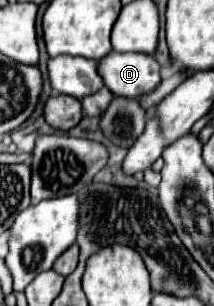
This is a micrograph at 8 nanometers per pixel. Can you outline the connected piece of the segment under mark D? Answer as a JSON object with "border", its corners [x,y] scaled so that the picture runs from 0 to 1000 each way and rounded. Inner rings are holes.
{"border":[[[509,173],[453,206],[463,252],[528,310],[650,317],[706,304],[752,252],[724,186],[678,173]]]}

